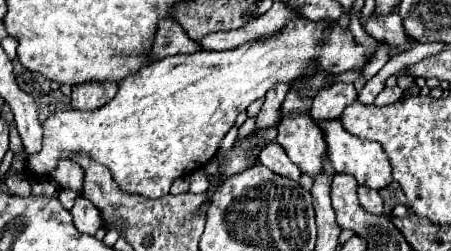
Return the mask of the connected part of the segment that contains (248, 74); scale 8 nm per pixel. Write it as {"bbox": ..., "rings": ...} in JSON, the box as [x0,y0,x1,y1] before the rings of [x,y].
{"bbox":[27,18,369,198],"rings":[[[299,18],[295,24],[289,24],[287,30],[283,30],[279,36],[267,38],[263,42],[261,40],[247,42],[235,50],[227,50],[227,52],[203,50],[187,56],[181,56],[181,54],[167,56],[163,60],[157,60],[155,64],[149,64],[147,68],[141,68],[135,76],[129,76],[129,80],[123,80],[123,84],[119,84],[119,92],[115,100],[111,100],[99,110],[53,112],[43,122],[41,152],[27,158],[27,172],[33,176],[49,176],[55,172],[61,160],[73,160],[73,156],[81,152],[91,160],[107,166],[115,182],[125,192],[141,194],[145,198],[161,198],[169,194],[169,188],[175,178],[189,174],[215,158],[217,150],[221,148],[221,140],[231,130],[231,126],[235,126],[235,118],[239,116],[239,112],[247,110],[247,106],[253,100],[263,98],[275,82],[291,82],[299,78],[307,68],[309,60],[317,60],[317,66],[321,70],[331,70],[335,74],[341,74],[341,72],[347,72],[341,68],[357,68],[365,64],[367,56],[369,52],[363,46],[355,44],[349,30],[341,32],[339,26],[335,26],[331,36],[323,40],[321,22],[311,22],[307,18]]]}

